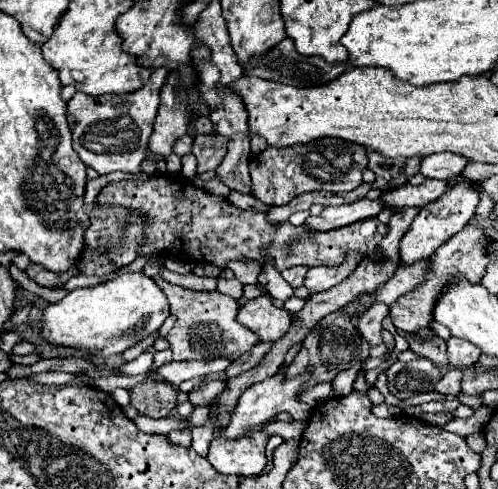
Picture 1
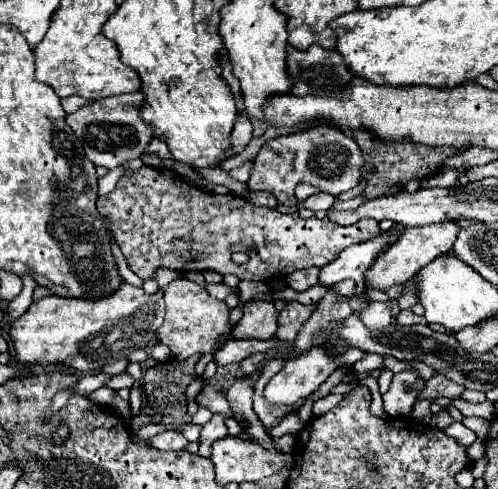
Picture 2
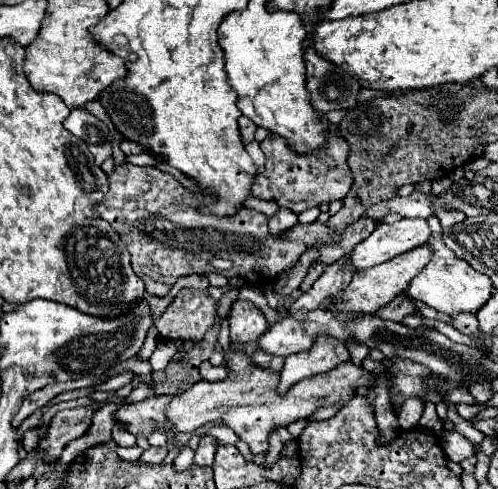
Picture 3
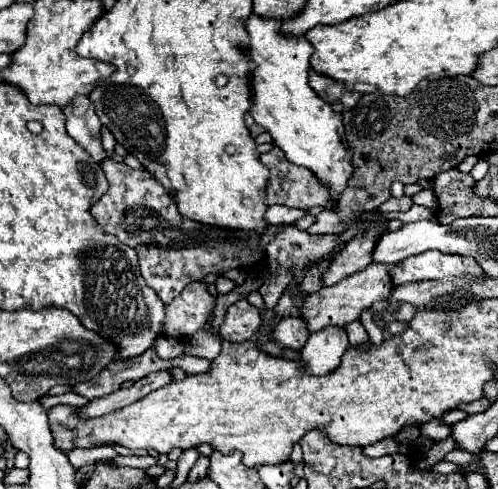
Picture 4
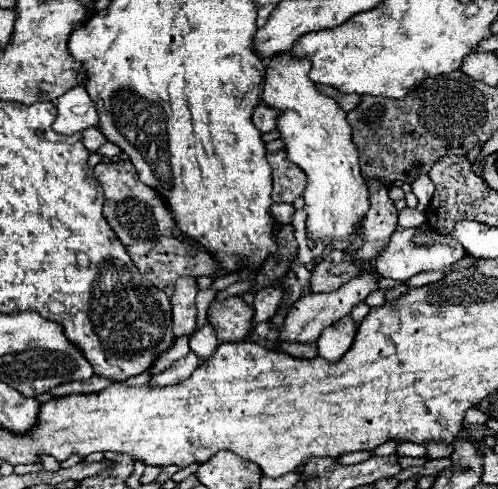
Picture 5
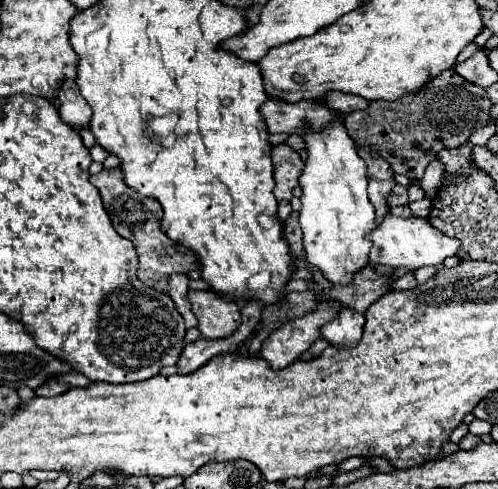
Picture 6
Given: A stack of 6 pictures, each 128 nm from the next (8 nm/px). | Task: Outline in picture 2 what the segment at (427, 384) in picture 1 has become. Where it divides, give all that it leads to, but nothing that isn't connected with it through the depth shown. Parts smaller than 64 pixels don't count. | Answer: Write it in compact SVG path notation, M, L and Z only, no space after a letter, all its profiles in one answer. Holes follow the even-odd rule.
M404 370L404 372L394 374L390 390L382 396L384 410L392 418L410 416L412 406L418 400L424 386L426 386L426 380L416 370Z

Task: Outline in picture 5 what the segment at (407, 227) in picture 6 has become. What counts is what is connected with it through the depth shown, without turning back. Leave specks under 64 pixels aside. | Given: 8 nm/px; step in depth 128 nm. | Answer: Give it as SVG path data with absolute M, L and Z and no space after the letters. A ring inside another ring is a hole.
M398 230L390 238L386 250L376 258L376 272L384 278L394 278L398 282L406 282L410 276L430 270L442 270L454 266L454 262L466 256L464 248L456 244L456 240L448 240L448 244L432 244L432 248L412 248L410 232Z

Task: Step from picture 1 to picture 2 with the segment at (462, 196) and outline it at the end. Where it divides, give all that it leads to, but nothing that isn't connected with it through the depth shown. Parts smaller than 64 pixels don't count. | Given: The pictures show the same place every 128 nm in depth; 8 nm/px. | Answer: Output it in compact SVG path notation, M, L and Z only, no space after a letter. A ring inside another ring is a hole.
M444 220L438 224L428 224L428 226L412 226L412 228L404 228L402 236L398 238L398 242L394 242L378 260L372 268L368 268L368 272L364 272L364 280L368 286L384 290L388 286L394 284L404 284L408 282L414 274L418 274L420 268L424 268L424 264L430 264L436 256L446 254L452 250L452 244L456 240L460 232L460 226L456 220Z

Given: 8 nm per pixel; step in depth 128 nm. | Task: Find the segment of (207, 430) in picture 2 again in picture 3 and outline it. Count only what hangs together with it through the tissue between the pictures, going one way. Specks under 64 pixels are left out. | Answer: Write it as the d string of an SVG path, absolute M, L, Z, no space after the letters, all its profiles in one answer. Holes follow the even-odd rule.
M202 436L200 446L196 450L196 456L194 456L194 462L200 464L200 466L212 466L216 448L218 448L218 444L216 444L214 436Z

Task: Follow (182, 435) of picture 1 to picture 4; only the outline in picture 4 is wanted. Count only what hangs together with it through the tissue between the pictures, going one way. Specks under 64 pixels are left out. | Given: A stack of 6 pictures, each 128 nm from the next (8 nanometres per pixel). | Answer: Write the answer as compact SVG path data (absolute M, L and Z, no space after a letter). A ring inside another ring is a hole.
M146 454L146 456L114 456L112 460L116 460L118 464L124 464L124 466L130 466L130 468L142 468L142 470L146 470L146 468L158 464L158 460L152 458L150 454Z

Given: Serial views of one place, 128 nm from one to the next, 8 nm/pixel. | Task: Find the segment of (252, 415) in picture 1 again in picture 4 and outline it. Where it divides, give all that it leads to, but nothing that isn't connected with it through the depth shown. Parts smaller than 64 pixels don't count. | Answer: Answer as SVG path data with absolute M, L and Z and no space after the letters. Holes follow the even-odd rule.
M322 328L310 334L306 346L300 348L300 364L306 374L330 374L338 368L346 348L348 336L344 328Z

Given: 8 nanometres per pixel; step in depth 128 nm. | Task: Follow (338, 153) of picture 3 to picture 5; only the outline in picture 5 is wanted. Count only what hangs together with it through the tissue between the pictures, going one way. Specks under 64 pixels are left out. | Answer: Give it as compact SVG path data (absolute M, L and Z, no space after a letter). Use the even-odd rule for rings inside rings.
M284 150L268 154L268 162L272 166L272 178L274 178L272 200L292 204L296 198L304 194L308 182L306 174L286 158Z

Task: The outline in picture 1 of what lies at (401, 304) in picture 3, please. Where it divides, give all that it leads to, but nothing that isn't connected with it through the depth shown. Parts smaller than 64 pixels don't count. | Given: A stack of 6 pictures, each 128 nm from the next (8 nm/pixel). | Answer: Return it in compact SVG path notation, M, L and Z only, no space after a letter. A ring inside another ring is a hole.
M376 304L358 320L358 330L370 348L376 348L382 344L380 332L382 332L382 318L386 314L388 314L388 308L384 308L384 304Z

